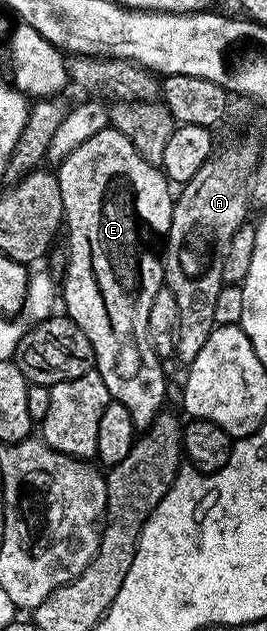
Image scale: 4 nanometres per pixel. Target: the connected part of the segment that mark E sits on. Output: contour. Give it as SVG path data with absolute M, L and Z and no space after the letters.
M107 128L103 132L95 132L95 136L91 136L91 140L79 144L79 148L75 148L75 152L71 152L71 156L64 158L56 167L55 173L65 213L63 230L64 233L69 233L69 259L65 262L65 290L63 286L64 313L75 324L79 324L79 328L83 328L87 340L91 340L91 348L95 348L95 360L97 361L95 370L101 375L103 384L107 384L110 399L123 404L123 408L127 408L127 412L131 412L132 423L135 424L139 432L146 430L155 416L162 413L164 406L161 405L165 402L165 374L161 371L163 362L149 343L147 316L151 313L151 300L155 300L155 292L159 292L159 288L165 280L165 267L159 251L162 249L165 235L171 228L171 216L175 201L174 191L169 191L171 183L164 173L158 167L147 164L147 160L143 160L143 156L139 156L139 152L135 152L135 144L131 144L131 140L127 140L127 136L123 136L112 128Z

